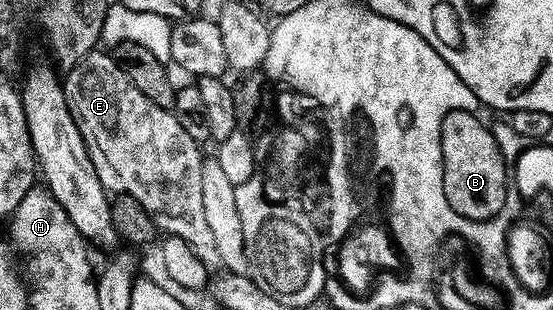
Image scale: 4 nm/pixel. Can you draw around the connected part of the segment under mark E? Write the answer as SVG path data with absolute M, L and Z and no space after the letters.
M94 49L85 59L79 59L74 66L67 68L62 79L66 105L78 133L84 138L84 145L96 176L100 178L104 190L134 197L140 202L142 209L150 213L157 228L164 235L182 237L198 253L198 257L209 269L220 267L218 249L214 249L214 237L206 225L206 212L202 206L202 165L200 156L201 144L191 139L189 133L182 129L173 112L166 107L154 105L118 69L111 54Z

